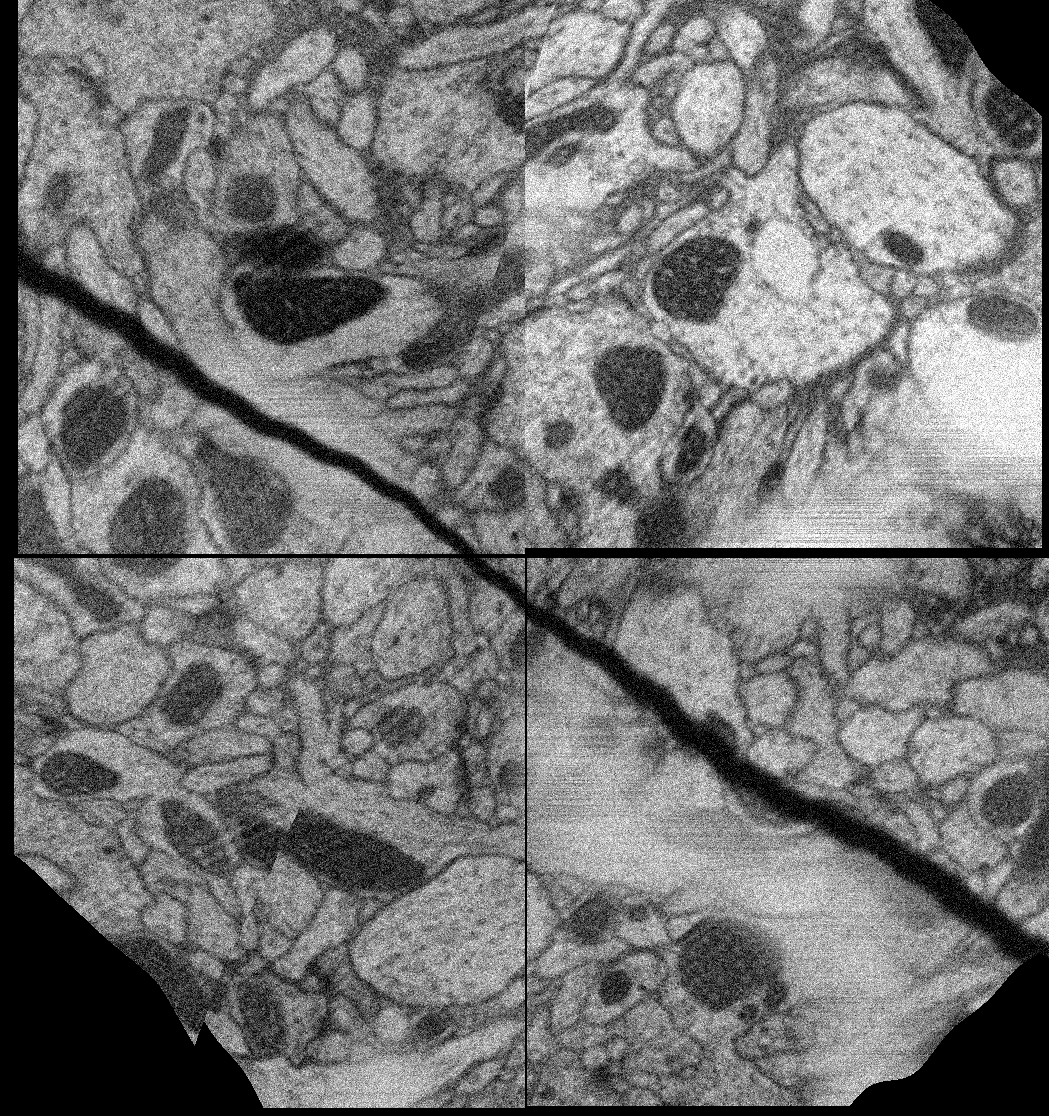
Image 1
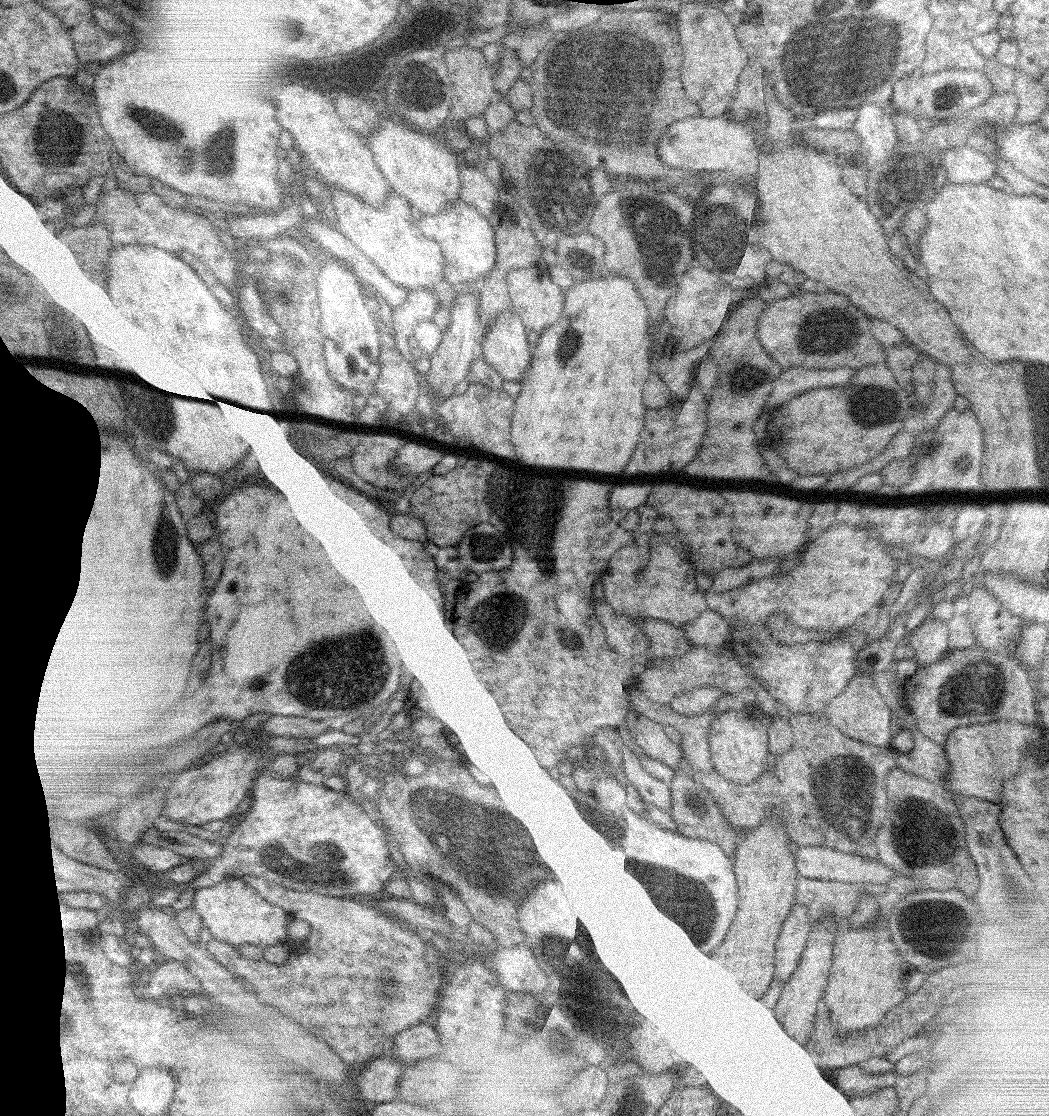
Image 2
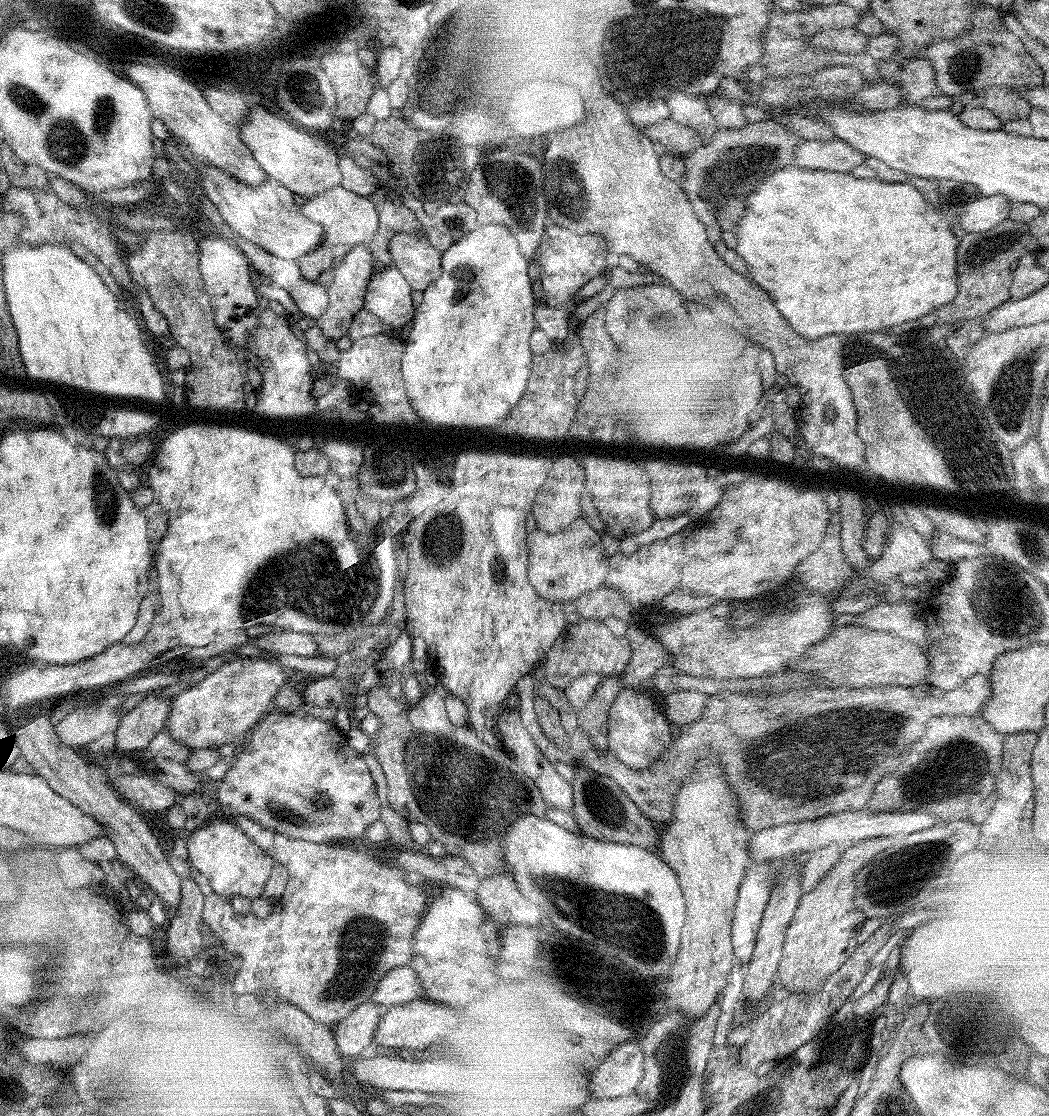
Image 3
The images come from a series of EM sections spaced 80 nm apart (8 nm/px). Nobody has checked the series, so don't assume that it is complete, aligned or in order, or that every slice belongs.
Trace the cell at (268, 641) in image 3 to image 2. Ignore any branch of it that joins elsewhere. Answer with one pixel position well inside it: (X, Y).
(297, 728)

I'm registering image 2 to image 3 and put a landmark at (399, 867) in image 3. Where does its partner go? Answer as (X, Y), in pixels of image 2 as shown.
(422, 919)

